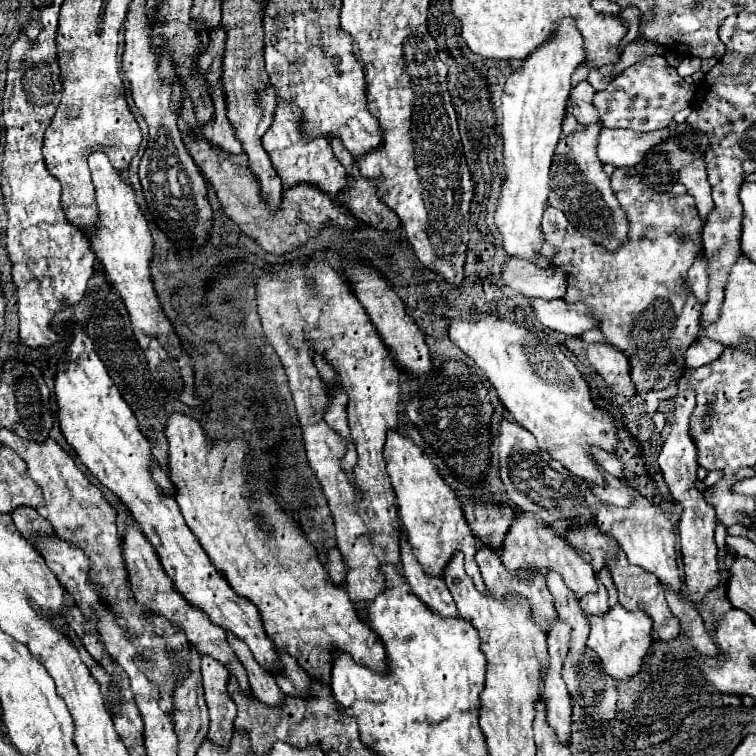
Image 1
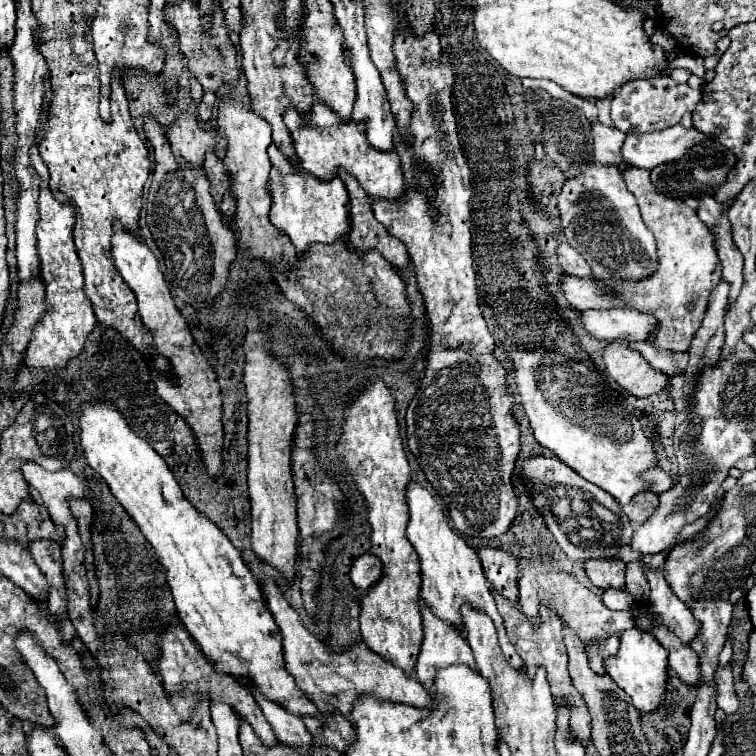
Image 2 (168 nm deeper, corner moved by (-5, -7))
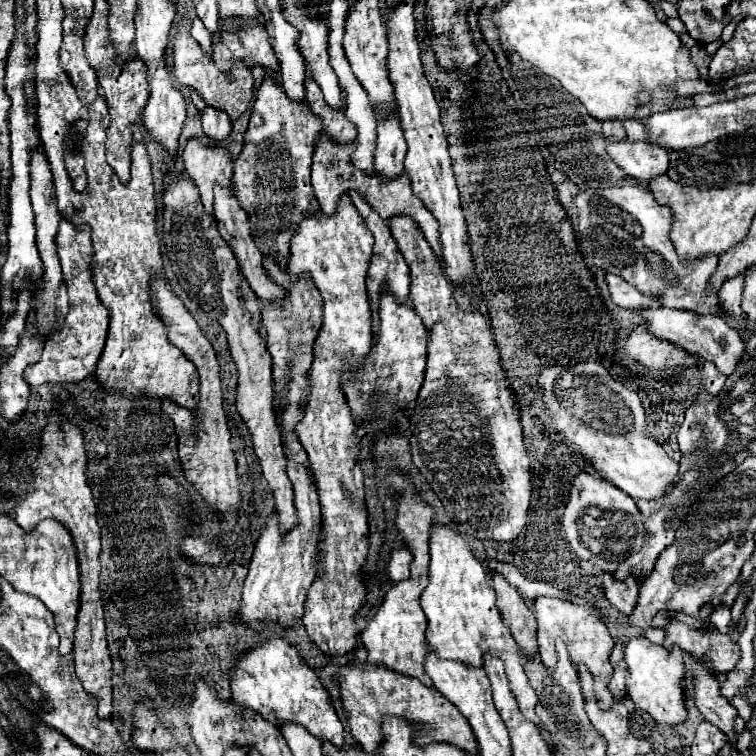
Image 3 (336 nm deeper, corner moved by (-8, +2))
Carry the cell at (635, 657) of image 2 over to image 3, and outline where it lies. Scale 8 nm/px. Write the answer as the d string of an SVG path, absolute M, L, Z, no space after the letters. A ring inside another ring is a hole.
M640 636L640 638L632 638L626 644L626 664L630 670L628 696L642 712L648 712L658 724L676 726L686 722L684 684L682 684L686 678L686 666L682 652L678 650L668 652L664 646L652 644L644 636Z

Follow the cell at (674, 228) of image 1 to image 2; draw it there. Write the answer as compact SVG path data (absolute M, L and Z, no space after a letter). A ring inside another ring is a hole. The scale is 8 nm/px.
M629 167L623 171L623 181L641 207L643 223L655 235L659 267L649 277L643 277L639 281L597 279L587 261L577 253L577 249L573 249L567 243L561 229L553 233L557 241L557 263L565 275L585 277L595 281L599 289L609 289L615 297L619 297L625 303L625 307L641 313L653 313L657 317L657 329L655 333L651 333L649 339L653 347L661 347L673 353L689 351L691 341L701 325L711 285L715 285L715 281L721 279L721 265L713 247L713 233L707 231L707 225L703 225L703 221L699 221L695 209L687 207L681 199L671 199L663 197L661 193L655 193L649 181L649 171Z

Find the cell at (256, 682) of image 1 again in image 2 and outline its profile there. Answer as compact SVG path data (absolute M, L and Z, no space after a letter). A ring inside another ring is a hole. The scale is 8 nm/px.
M247 685L247 689L255 697L261 711L265 713L279 741L283 741L285 745L299 745L299 749L307 749L307 745L311 745L311 733L303 725L301 717L289 713L283 705L277 705L275 701L267 701L267 697L259 693L255 685Z

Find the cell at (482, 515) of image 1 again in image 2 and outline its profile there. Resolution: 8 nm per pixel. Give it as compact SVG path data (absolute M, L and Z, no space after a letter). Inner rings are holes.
M479 547L479 559L483 563L485 577L489 579L493 589L499 589L505 597L517 603L517 557L501 547Z

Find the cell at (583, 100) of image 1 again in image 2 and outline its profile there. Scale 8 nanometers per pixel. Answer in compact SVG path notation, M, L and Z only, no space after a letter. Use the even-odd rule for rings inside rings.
M593 121L591 133L593 133L593 157L597 161L603 161L605 165L625 163L623 157L619 157L619 145L623 145L623 137L625 137L623 133L619 133L619 129Z

